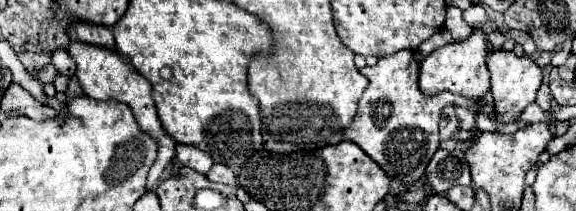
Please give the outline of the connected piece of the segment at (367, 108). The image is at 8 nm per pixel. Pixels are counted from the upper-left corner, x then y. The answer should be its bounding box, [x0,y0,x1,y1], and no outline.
[343,51,475,185]

